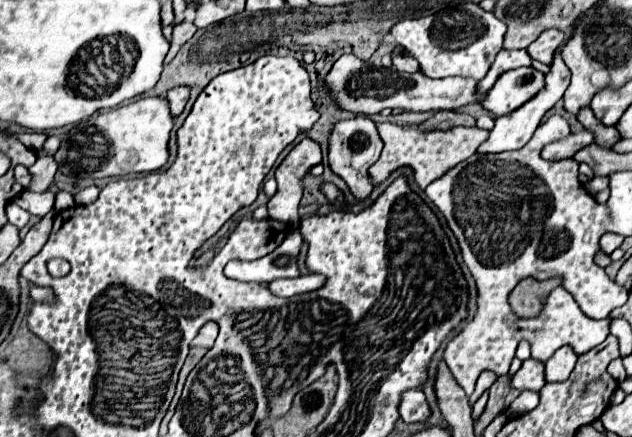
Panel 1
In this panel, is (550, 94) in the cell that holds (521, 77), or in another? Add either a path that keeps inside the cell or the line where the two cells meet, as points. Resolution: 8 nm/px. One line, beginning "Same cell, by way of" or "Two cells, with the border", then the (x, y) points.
Two cells, with the border (497, 117), (505, 116), (510, 112), (520, 109), (522, 104), (536, 96), (545, 86), (545, 75)

